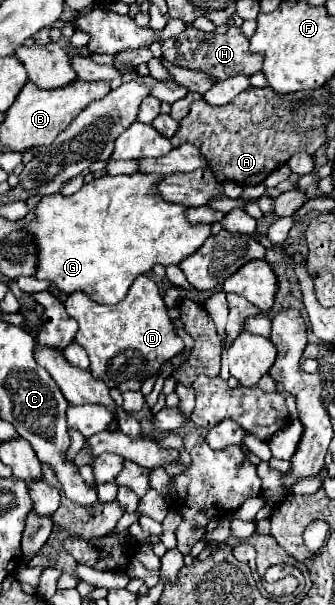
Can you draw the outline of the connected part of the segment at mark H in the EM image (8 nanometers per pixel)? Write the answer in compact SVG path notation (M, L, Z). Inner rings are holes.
M188 26L180 36L168 38L166 42L162 42L162 52L164 52L164 60L168 60L176 66L190 68L190 70L208 72L210 76L214 74L218 82L238 76L238 74L252 76L262 70L262 62L264 62L264 56L260 52L256 52L256 54L250 52L250 40L244 36L242 28L236 28L236 26L230 26L228 32L224 32L224 34L202 32L194 26Z

